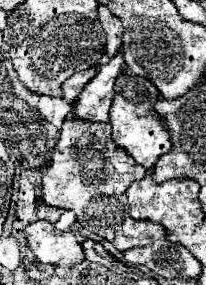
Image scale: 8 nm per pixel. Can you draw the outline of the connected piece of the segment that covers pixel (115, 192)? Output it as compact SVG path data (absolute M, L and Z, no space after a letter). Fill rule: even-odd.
M71 111L63 121L51 167L43 175L43 201L53 207L75 211L77 221L89 233L111 241L119 251L151 245L167 237L165 227L147 219L131 219L125 195L127 187L143 179L145 173L147 171L135 163L127 151L115 147L109 123L87 123L87 119L75 119Z

